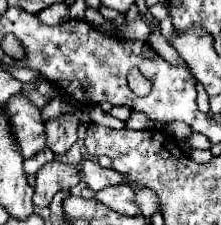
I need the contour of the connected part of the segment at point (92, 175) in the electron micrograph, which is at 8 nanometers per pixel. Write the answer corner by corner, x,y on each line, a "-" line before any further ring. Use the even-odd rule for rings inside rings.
83,158
81,164
79,164
79,168
81,168
81,174
83,174
85,184
87,184
93,192
103,190
103,188
107,188
107,186
111,186
111,184
117,184
117,182
127,184
125,178
121,178
121,176
117,176
117,172
113,172
113,168
103,168
103,166
91,162
89,158

